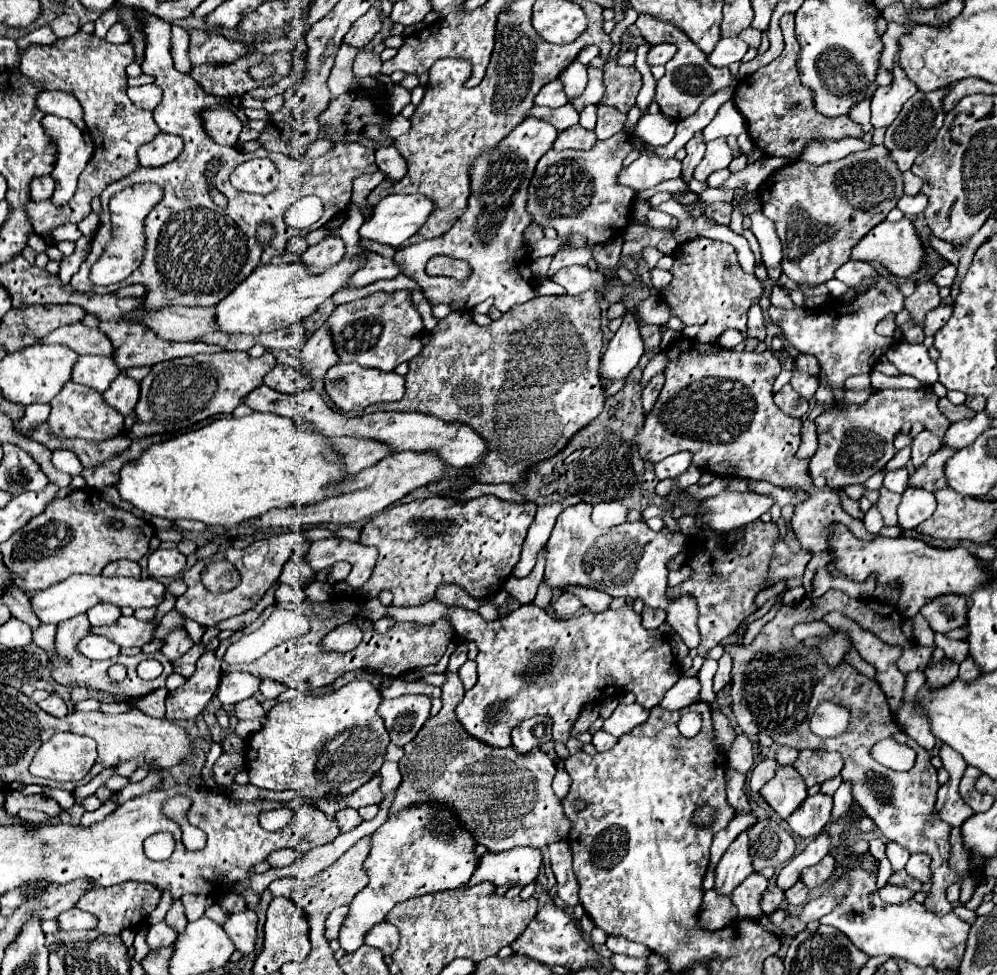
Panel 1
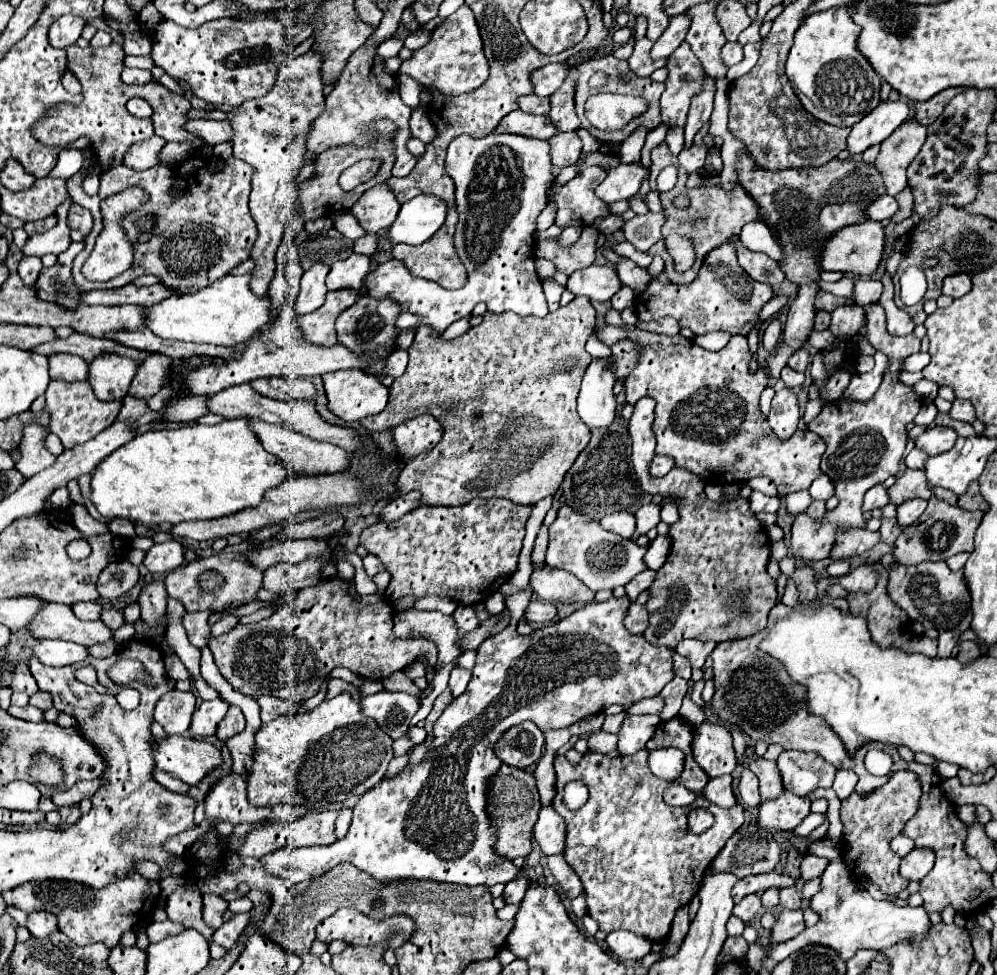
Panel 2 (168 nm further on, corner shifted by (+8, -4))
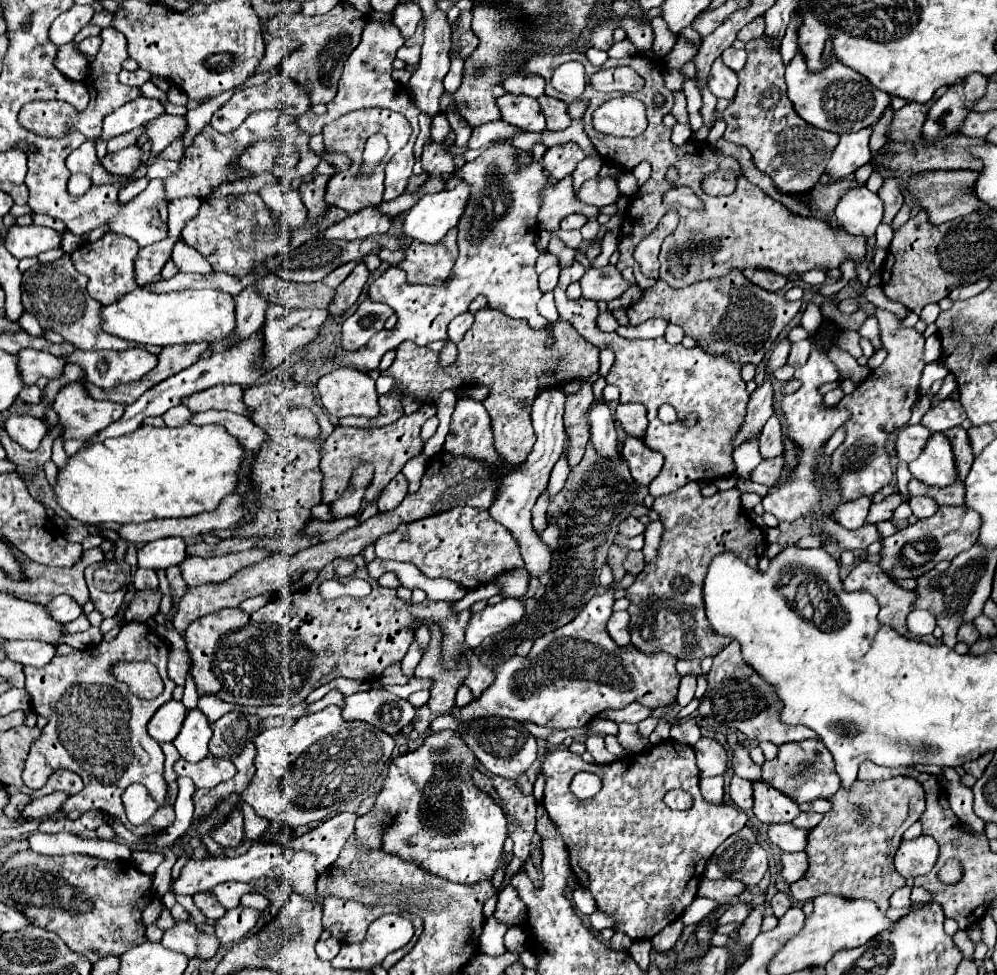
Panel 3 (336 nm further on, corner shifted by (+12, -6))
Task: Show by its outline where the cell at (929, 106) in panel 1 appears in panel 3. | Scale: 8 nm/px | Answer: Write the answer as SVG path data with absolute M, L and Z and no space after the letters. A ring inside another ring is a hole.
M888 175L884 179L884 185L878 191L880 199L884 201L884 223L892 223L894 215L900 211L904 199L902 199L902 191L900 191L900 183L894 175Z

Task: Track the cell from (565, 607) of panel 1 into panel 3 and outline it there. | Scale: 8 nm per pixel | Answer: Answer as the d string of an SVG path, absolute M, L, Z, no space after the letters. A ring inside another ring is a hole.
M502 599L492 607L488 605L482 613L470 617L470 623L466 627L466 643L472 649L478 647L488 635L520 623L520 619L524 619L524 611L526 607L520 599Z

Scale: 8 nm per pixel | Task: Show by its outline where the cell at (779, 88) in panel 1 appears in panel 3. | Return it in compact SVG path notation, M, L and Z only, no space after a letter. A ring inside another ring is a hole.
M762 35L746 43L748 61L738 73L738 91L724 111L724 121L728 123L724 139L736 145L748 147L754 165L772 177L774 185L784 193L802 193L814 187L814 183L824 173L832 151L838 145L838 135L812 127L800 115L796 115L792 101L786 93L784 83L784 61L780 49Z

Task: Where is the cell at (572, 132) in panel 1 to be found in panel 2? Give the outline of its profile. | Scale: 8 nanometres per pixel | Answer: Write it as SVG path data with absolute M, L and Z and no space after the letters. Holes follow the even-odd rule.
M576 131L556 133L554 137L548 139L548 143L550 143L550 155L554 167L568 167L580 159L582 141L576 135Z

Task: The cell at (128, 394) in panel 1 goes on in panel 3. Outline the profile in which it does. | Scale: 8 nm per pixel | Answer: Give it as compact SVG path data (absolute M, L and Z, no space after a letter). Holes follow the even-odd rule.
M142 347L126 351L74 351L66 361L80 365L84 379L102 389L142 379L158 363L156 355Z

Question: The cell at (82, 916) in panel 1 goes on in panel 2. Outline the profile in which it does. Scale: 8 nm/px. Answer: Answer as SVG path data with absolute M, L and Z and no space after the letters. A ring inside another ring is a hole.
M30 913L26 927L34 937L46 937L46 933L56 931L56 917L52 917L52 913Z

